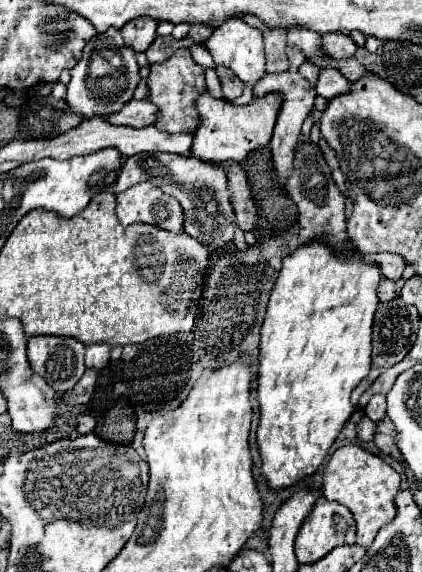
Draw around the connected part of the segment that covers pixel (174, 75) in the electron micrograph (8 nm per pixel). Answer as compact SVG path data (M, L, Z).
M183 48L183 50L177 50L169 60L165 60L161 64L153 64L147 82L149 82L149 90L151 90L149 102L153 102L161 108L155 128L163 130L163 132L193 134L195 128L199 126L199 112L195 112L195 100L197 100L197 96L201 96L207 90L205 68L195 64L189 50Z

